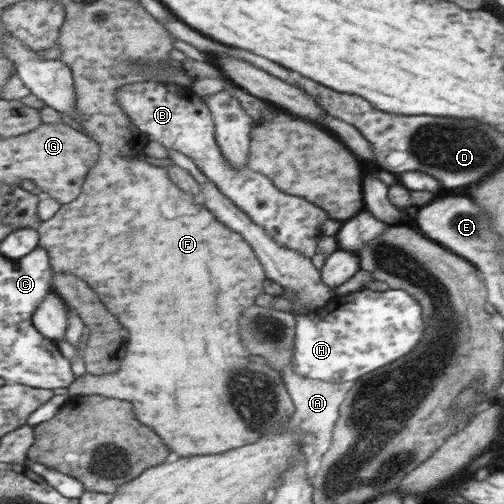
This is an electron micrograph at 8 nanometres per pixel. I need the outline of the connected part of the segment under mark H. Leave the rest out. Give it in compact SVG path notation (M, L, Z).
M367 288L359 289L353 294L341 296L339 305L331 312L322 309L303 315L293 314L295 318L295 333L291 343L291 371L300 378L322 380L327 382L347 382L363 377L373 372L379 366L391 364L401 356L409 354L419 340L422 340L423 321L421 321L420 305L405 292L378 292Z

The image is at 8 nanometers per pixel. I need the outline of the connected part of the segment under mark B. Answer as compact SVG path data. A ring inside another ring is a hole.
M155 81L131 83L115 91L115 101L119 103L119 109L131 117L139 132L146 134L149 140L158 142L165 149L171 148L189 156L199 172L208 178L233 206L243 211L245 216L275 240L275 243L285 246L288 250L295 250L308 259L314 255L316 245L313 240L321 234L313 228L321 220L325 220L327 212L323 212L319 206L311 204L303 197L284 193L273 184L270 177L253 172L248 167L233 170L229 162L223 160L214 132L213 116L200 97L191 93L189 88Z

